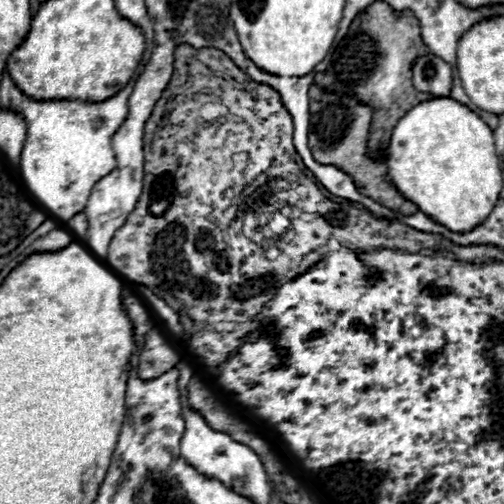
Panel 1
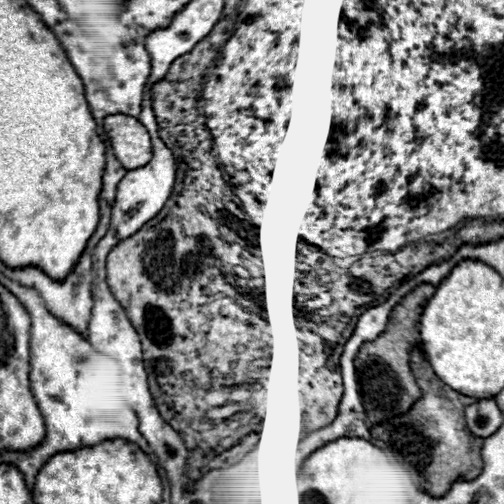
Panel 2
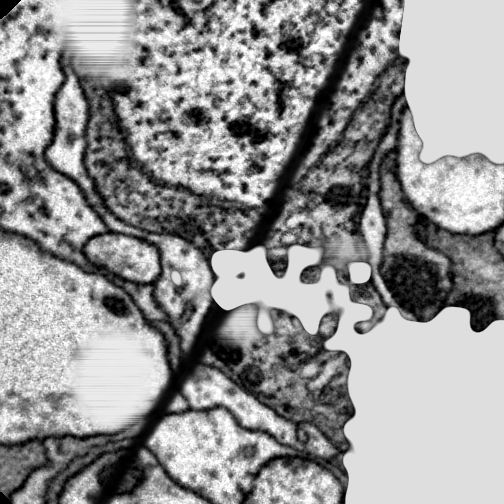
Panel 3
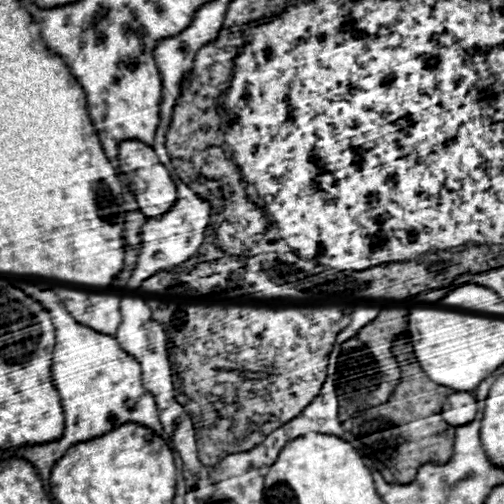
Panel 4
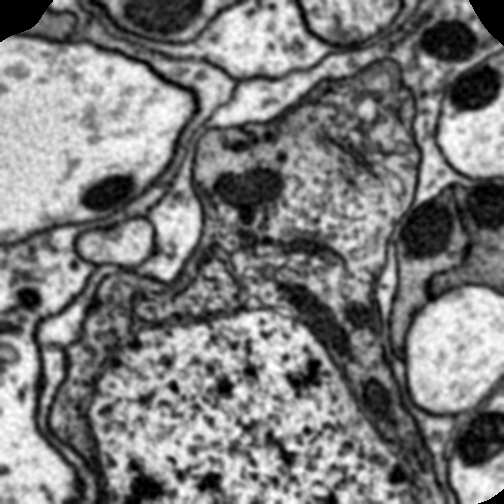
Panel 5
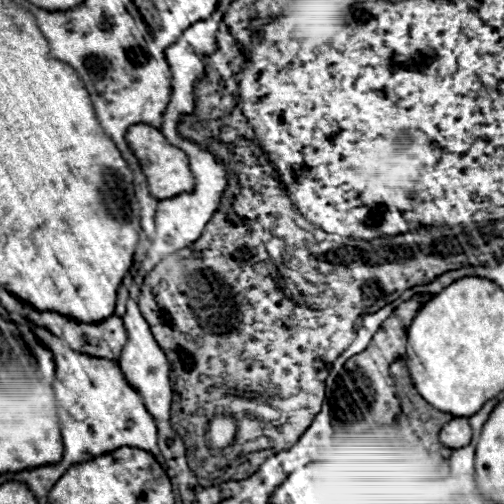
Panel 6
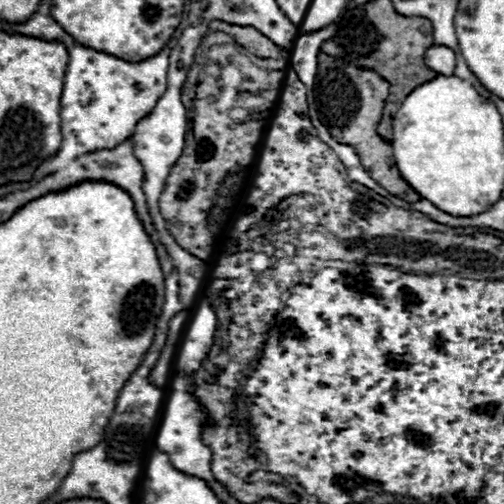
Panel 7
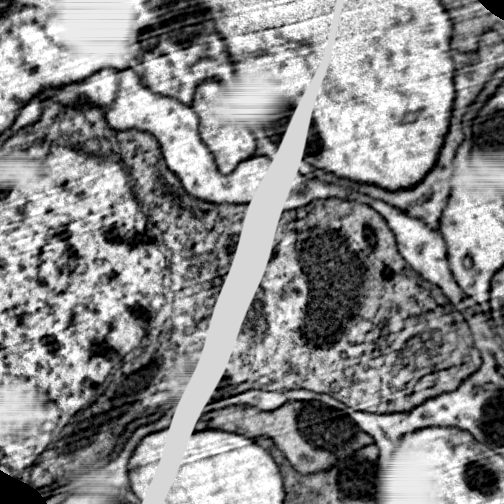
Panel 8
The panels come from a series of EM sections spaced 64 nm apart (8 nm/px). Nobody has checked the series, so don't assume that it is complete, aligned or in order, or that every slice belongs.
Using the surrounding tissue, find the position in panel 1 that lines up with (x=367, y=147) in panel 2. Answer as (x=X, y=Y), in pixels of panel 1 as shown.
(x=369, y=361)

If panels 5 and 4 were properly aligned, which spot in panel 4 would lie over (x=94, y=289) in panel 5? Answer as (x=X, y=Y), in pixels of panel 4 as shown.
(x=170, y=128)

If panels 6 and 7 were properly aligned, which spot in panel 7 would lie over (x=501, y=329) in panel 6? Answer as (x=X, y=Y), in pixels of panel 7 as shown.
(x=491, y=167)

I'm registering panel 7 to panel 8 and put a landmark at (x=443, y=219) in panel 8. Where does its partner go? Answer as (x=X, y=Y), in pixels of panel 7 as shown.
(x=121, y=131)

